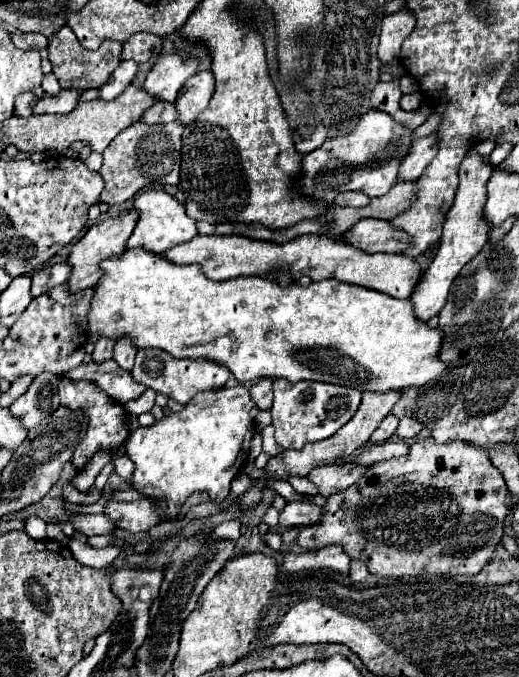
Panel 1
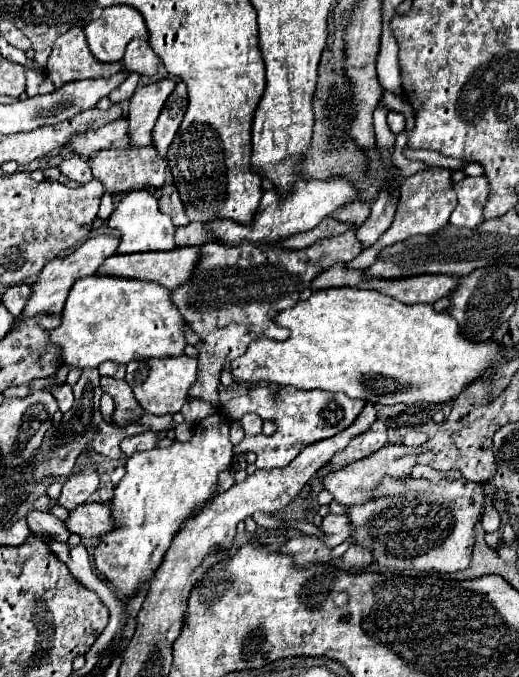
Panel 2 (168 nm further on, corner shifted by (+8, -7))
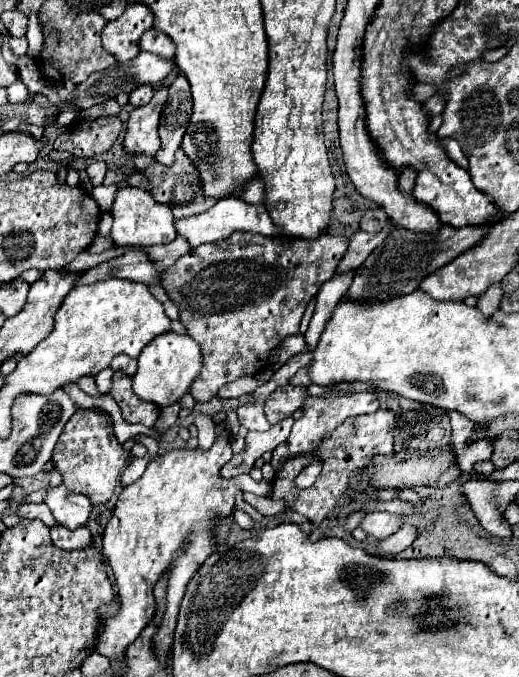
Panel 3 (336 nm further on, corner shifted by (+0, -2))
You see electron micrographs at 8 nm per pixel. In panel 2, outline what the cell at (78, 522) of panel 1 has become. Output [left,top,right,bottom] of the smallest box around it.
[28,510,70,542]

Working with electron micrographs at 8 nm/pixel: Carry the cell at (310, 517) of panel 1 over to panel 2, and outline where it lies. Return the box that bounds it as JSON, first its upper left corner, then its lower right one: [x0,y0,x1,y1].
[318,514,352,548]

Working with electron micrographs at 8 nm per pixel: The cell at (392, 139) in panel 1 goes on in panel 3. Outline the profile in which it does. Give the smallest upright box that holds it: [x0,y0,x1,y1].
[174,197,278,249]

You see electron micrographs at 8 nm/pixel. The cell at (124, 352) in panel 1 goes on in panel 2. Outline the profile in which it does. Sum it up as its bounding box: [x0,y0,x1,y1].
[98,362,126,378]

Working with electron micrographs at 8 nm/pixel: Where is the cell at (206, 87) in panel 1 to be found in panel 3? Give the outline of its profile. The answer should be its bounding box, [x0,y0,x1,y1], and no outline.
[156,75,192,165]

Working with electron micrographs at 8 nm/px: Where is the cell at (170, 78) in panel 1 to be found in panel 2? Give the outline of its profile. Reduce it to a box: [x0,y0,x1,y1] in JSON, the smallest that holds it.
[130,78,176,146]

